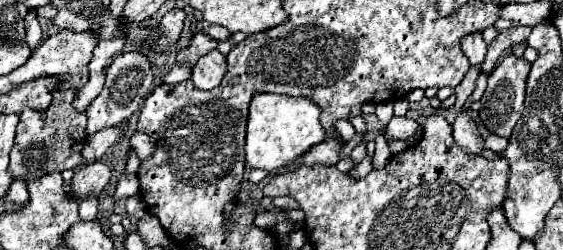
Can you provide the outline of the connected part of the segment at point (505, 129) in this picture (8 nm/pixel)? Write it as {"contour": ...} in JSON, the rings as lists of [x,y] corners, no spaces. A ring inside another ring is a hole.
{"contour":[[[509,54],[491,72],[491,76],[487,80],[487,90],[481,96],[481,110],[479,110],[479,118],[481,118],[481,122],[485,124],[485,128],[491,134],[503,136],[503,138],[511,136],[513,126],[515,126],[515,122],[519,120],[519,116],[523,112],[525,78],[527,78],[529,68],[531,68],[529,62],[525,62],[523,58],[515,58],[513,54]]]}

